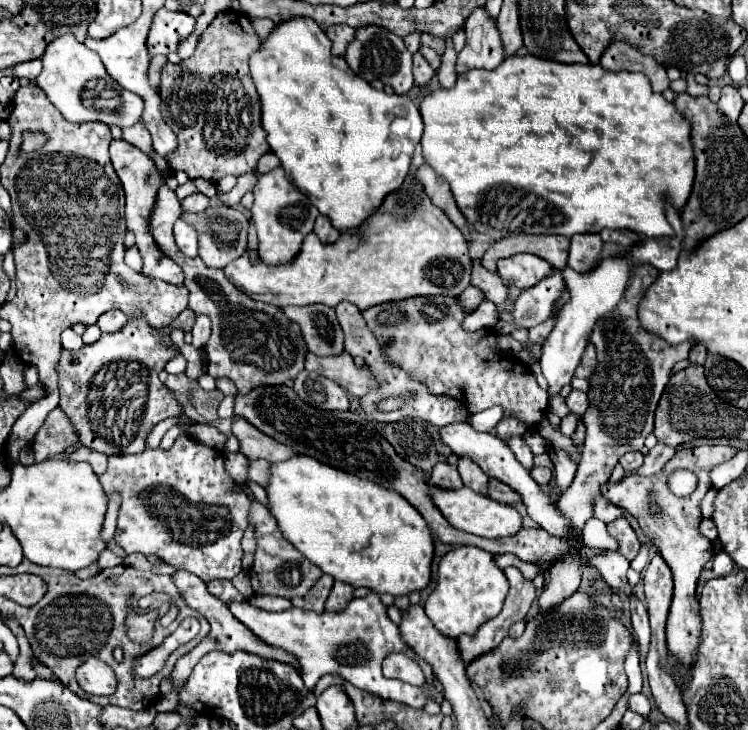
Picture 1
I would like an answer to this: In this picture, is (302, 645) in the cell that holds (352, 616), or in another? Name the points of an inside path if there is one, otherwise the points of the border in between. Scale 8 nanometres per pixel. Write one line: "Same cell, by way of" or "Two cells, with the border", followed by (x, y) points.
Same cell, by way of (331, 639)

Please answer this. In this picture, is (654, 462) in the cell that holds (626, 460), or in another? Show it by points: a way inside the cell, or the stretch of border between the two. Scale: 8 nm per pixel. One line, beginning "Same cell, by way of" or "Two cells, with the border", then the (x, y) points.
Two cells, with the border (627, 474), (629, 471), (639, 469), (639, 467), (643, 464), (645, 457)

